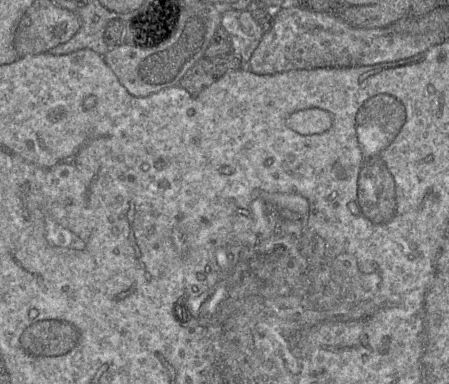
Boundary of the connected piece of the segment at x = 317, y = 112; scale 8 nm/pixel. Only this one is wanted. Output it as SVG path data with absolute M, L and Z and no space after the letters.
M306 108L288 115L285 126L301 135L315 135L327 131L332 125L331 114L319 108Z

